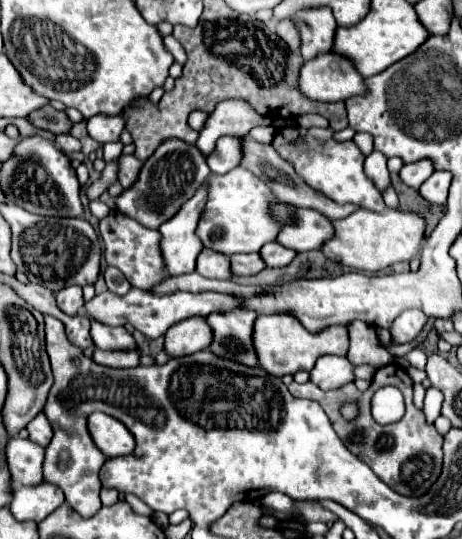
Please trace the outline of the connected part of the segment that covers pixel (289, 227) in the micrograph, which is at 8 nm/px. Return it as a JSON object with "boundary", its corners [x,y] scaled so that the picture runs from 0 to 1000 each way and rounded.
{"boundary":[[[626,380],[595,384],[595,399],[604,410],[617,410],[617,421],[608,425],[600,447],[613,451],[617,458],[630,458],[643,469],[673,466],[665,458],[690,458],[695,462],[699,451],[708,443],[716,443],[721,429],[725,429],[716,406],[708,406],[703,399],[695,399],[682,388],[634,384],[639,414],[621,414],[621,406],[630,406],[630,384]]]}

